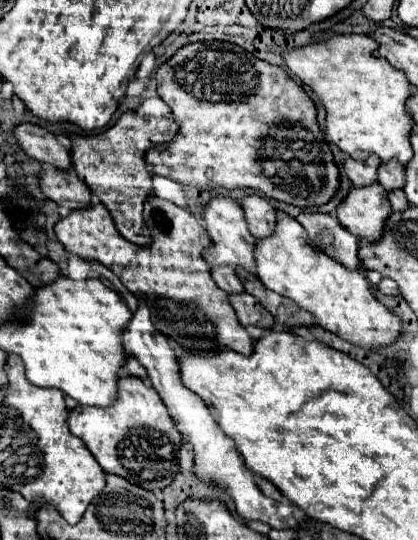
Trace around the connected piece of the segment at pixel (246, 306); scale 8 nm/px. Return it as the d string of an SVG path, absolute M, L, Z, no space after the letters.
M247 291L229 293L231 307L235 309L241 325L257 325L257 327L273 327L273 315Z

